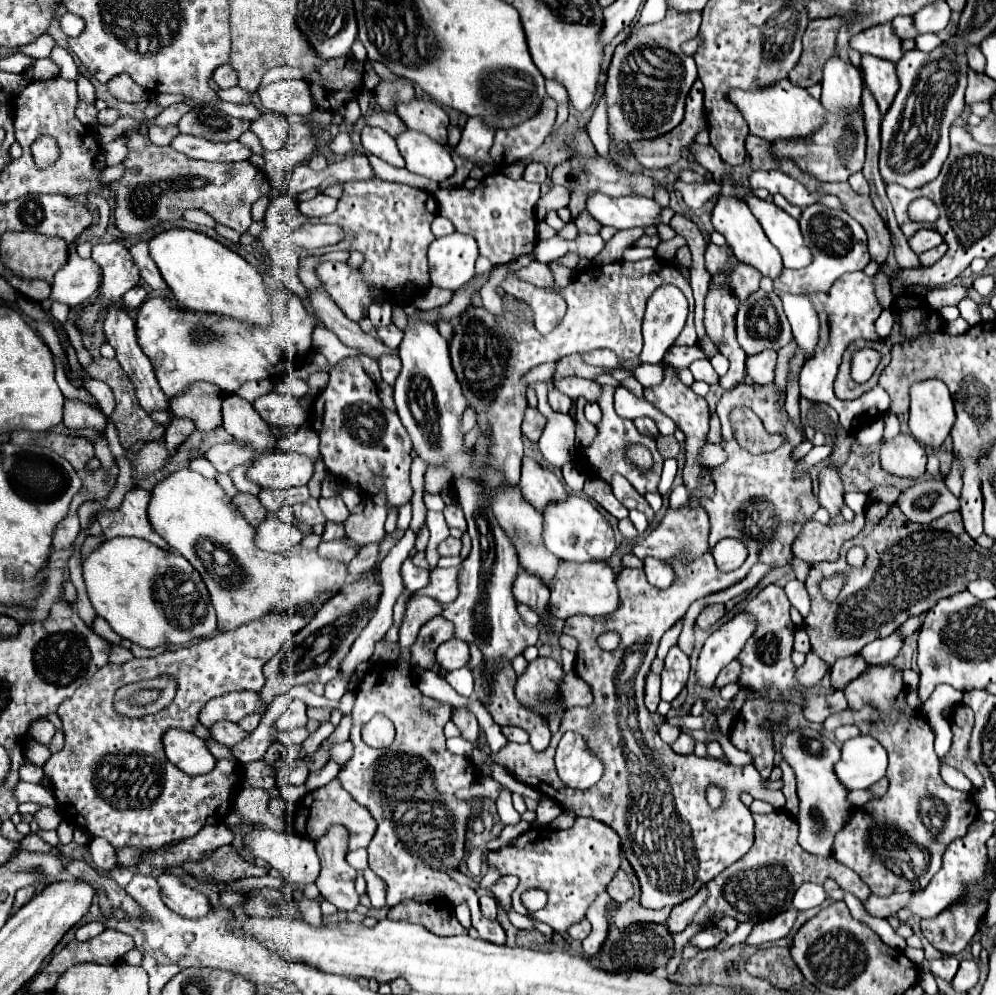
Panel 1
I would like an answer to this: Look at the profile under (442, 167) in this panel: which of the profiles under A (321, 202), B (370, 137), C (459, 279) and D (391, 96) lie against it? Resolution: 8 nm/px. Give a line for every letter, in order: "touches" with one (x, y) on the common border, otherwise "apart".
A: apart
B: touches (400, 152)
C: apart
D: apart

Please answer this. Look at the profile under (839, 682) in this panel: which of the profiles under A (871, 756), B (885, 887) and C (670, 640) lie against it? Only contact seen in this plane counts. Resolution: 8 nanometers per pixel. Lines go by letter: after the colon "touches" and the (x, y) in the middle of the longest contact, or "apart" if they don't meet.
A: apart
B: touches (855, 678)
C: apart

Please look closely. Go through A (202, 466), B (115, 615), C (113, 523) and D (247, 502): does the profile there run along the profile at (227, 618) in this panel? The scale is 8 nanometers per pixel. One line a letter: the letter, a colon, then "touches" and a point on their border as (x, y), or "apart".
A: touches (201, 474)
B: touches (203, 582)
C: touches (153, 527)
D: touches (243, 514)

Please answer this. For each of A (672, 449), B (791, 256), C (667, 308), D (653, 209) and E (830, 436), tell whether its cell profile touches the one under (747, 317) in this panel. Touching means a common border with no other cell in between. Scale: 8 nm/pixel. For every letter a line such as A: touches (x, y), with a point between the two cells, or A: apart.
A: apart
B: apart
C: apart
D: apart
E: apart

